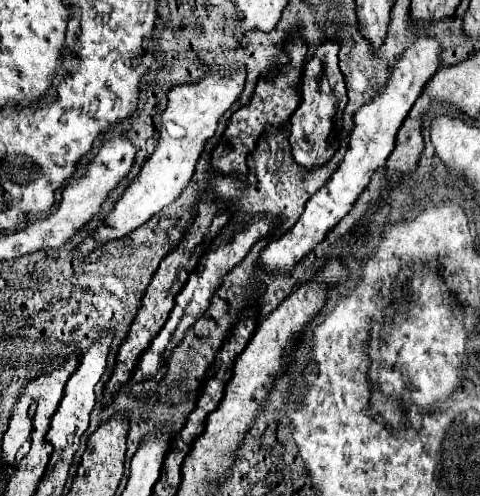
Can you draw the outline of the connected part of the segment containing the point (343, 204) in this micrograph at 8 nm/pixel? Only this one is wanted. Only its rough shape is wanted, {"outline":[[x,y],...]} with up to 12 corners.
{"outline":[[420,36],[354,114],[346,154],[300,220],[260,254],[290,270],[350,212],[438,70]]}

